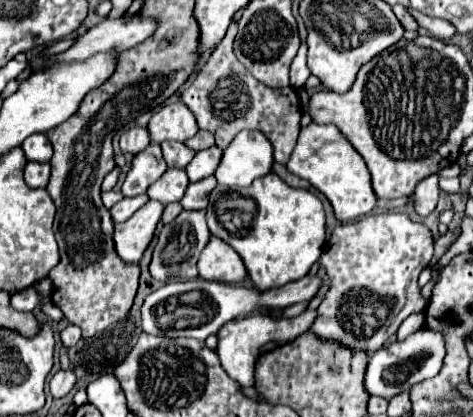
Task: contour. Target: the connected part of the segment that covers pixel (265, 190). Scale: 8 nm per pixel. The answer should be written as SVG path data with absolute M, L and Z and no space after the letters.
M275 172L257 178L249 188L217 186L209 196L207 226L213 236L225 240L243 258L249 278L259 290L279 288L303 278L321 256L325 244L321 200L309 190L285 184Z

